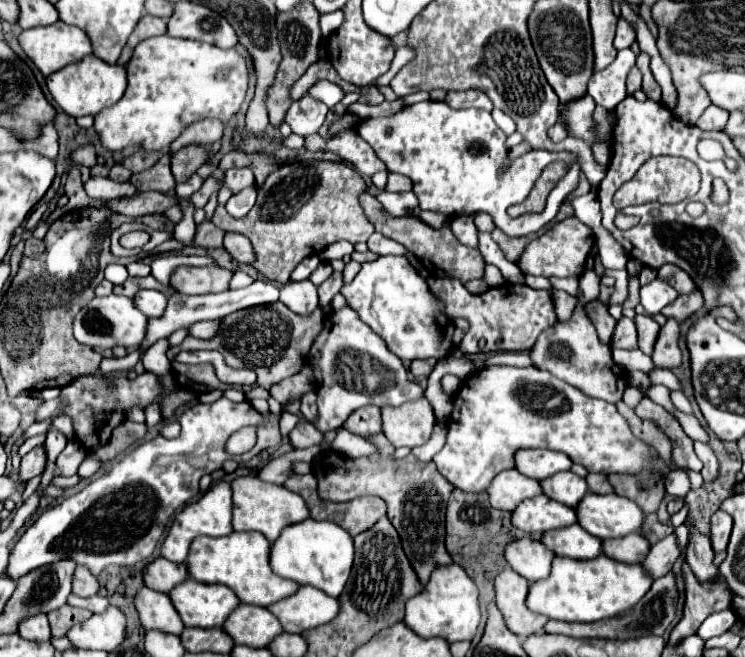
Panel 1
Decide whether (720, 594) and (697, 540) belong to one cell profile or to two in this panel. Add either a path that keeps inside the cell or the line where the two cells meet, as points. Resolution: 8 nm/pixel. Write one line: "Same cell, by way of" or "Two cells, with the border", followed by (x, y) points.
Two cells, with the border (685, 563), (689, 564), (689, 567), (692, 569), (693, 575), (696, 575), (697, 579), (707, 580), (711, 578), (718, 578)

